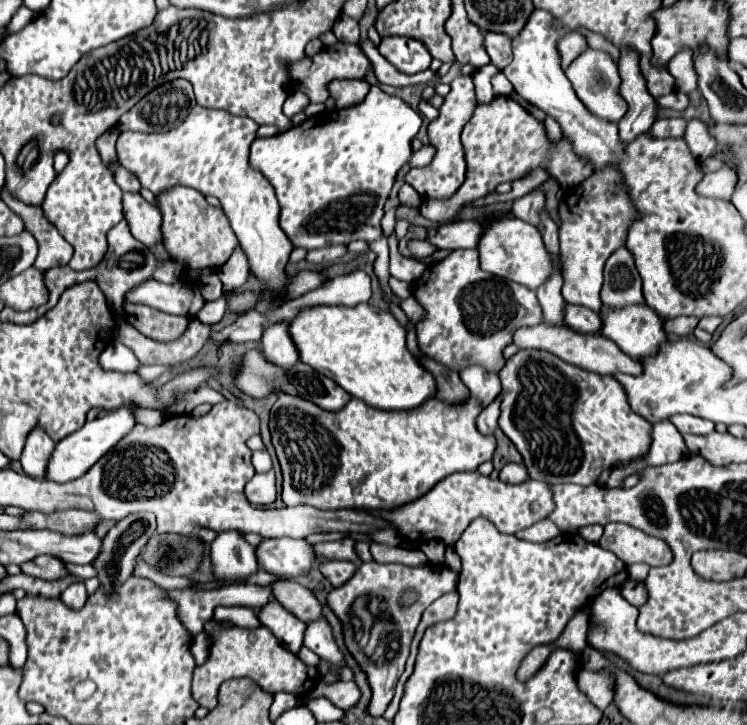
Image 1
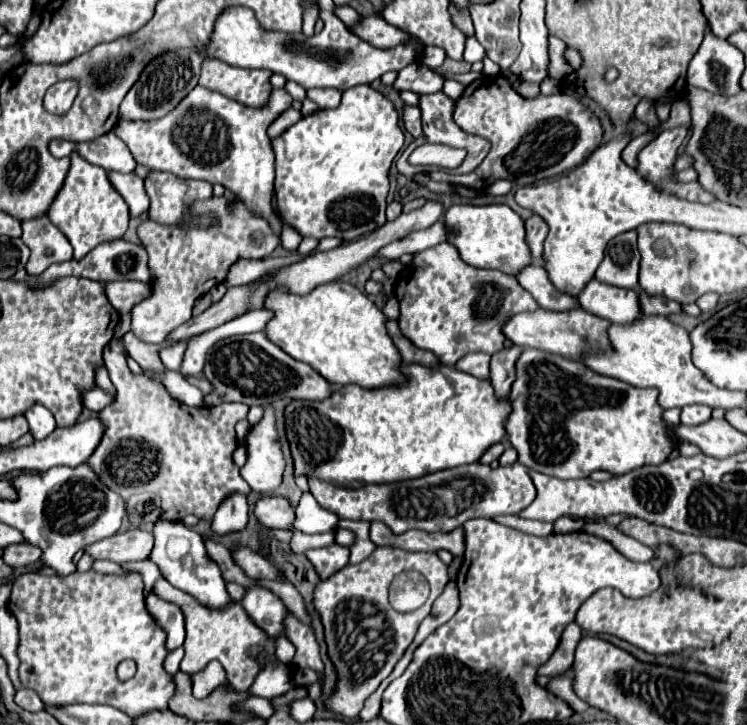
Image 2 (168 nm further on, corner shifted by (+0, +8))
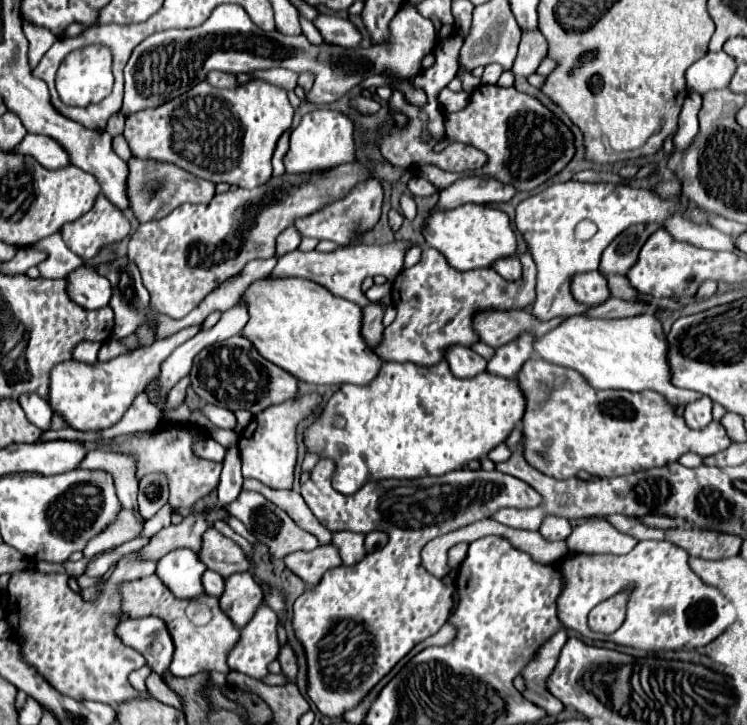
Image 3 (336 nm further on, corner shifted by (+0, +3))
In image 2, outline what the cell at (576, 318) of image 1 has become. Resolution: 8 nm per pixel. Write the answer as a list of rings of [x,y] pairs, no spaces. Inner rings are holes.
[[[527,266],[517,274],[517,280],[531,296],[539,302],[541,308],[545,310],[555,310],[555,312],[565,312],[565,310],[575,310],[579,308],[579,302],[575,296],[567,296],[547,280],[547,272],[541,266]]]

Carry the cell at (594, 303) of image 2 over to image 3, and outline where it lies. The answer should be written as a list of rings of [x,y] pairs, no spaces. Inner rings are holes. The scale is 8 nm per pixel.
[[[599,271],[579,273],[571,279],[571,295],[583,305],[601,305],[609,299],[607,281]]]

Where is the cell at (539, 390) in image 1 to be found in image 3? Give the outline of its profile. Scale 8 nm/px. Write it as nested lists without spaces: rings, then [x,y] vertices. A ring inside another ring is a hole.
[[[529,359],[521,367],[517,379],[527,397],[527,411],[521,421],[525,459],[535,469],[555,479],[569,479],[575,477],[579,471],[587,471],[595,477],[629,475],[635,471],[675,463],[683,453],[689,451],[701,457],[709,457],[731,445],[731,439],[727,437],[719,421],[711,421],[705,429],[693,431],[685,425],[683,417],[675,413],[675,407],[661,393],[655,391],[599,391],[587,385],[587,379],[575,369],[559,367],[543,359]]]

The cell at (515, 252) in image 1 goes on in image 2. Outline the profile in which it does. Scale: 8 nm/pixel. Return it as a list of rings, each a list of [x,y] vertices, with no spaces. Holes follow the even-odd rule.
[[[455,204],[445,212],[445,222],[449,228],[449,242],[457,246],[461,258],[475,268],[495,268],[515,276],[533,262],[525,240],[525,222],[505,204]]]

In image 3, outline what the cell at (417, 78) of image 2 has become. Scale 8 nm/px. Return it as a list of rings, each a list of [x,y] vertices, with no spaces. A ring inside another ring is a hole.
[[[445,87],[445,89],[439,93],[439,103],[443,105],[443,111],[451,113],[451,111],[459,111],[459,109],[463,109],[465,103],[469,101],[469,97],[471,97],[471,93],[467,93],[467,91],[453,93],[451,89]]]

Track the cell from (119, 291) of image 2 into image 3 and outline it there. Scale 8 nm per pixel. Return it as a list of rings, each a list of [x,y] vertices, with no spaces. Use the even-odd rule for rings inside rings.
[[[83,263],[79,269],[67,275],[67,293],[71,301],[83,305],[83,309],[105,307],[111,299],[111,285],[101,277],[93,265]]]

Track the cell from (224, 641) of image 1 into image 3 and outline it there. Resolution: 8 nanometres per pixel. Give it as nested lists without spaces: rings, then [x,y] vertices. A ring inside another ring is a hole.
[[[149,575],[143,579],[127,581],[121,583],[121,609],[129,619],[139,619],[139,617],[159,617],[165,621],[175,653],[171,661],[171,673],[177,677],[191,677],[201,671],[219,671],[219,673],[229,673],[231,669],[227,667],[227,653],[233,649],[233,645],[239,639],[239,629],[231,623],[231,619],[219,609],[219,601],[211,595],[199,595],[195,599],[177,599],[173,593],[167,589],[167,585],[157,577]],[[197,613],[211,613],[211,619],[205,623],[197,623]]]

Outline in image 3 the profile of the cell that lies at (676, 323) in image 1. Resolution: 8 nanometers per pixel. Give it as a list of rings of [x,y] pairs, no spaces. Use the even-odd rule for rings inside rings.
[[[605,277],[609,291],[613,297],[625,299],[625,301],[635,301],[637,299],[637,291],[629,285],[627,277]]]

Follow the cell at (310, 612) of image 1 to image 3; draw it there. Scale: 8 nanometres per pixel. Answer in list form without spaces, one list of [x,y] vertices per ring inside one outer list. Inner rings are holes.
[[[209,527],[203,533],[203,545],[197,555],[207,565],[207,569],[219,573],[221,577],[229,577],[237,571],[249,569],[249,561],[243,555],[243,549],[237,543],[233,543],[231,539],[223,537],[213,527]]]

